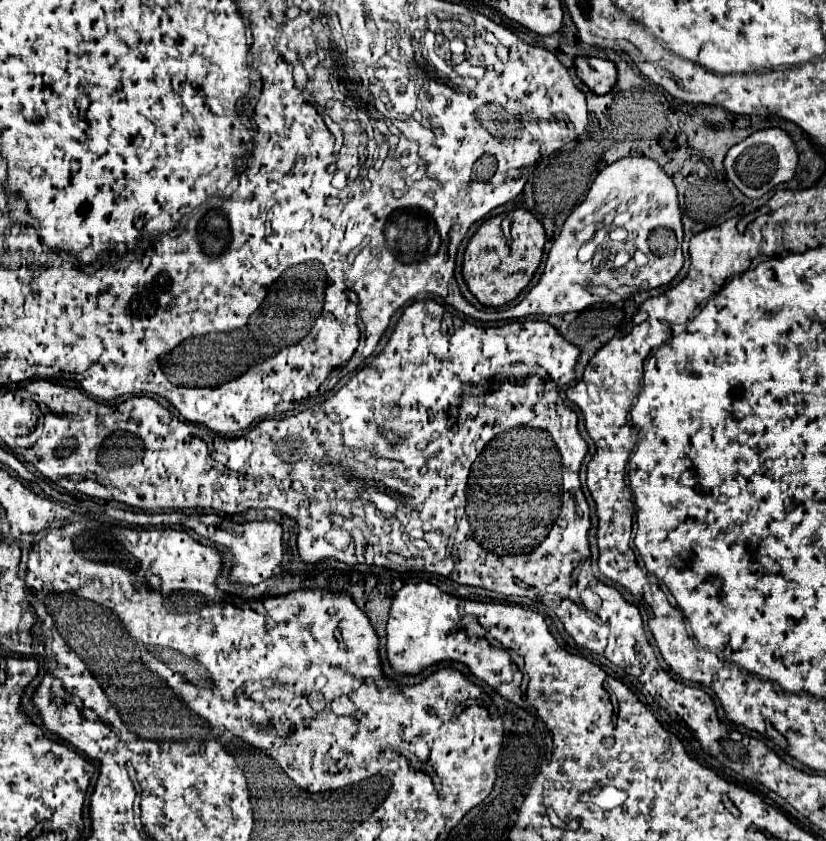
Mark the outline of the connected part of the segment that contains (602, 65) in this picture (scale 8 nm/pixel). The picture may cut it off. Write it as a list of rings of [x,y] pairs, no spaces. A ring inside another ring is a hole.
[[[578,57],[576,61],[578,77],[598,95],[606,95],[618,81],[618,69],[612,61],[598,57]]]

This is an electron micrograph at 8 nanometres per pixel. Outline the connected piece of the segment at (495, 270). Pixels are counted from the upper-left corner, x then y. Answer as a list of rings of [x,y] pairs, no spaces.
[[[518,209],[510,215],[510,231],[512,231],[510,245],[506,245],[506,239],[502,235],[500,227],[502,219],[504,215],[484,221],[464,251],[462,277],[468,289],[472,291],[472,295],[484,307],[502,307],[512,299],[516,299],[522,293],[522,289],[532,281],[544,251],[544,241],[546,241],[544,227],[530,211]]]

